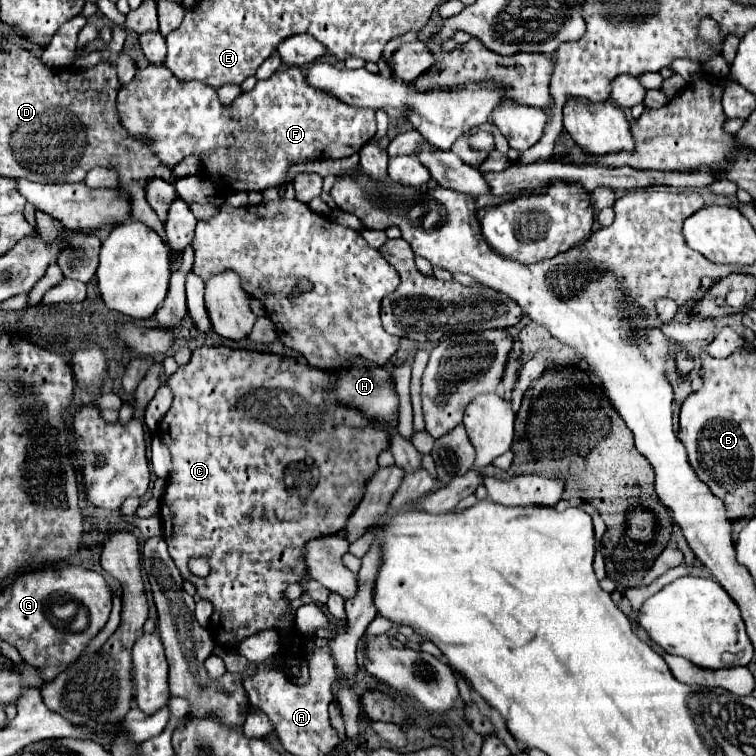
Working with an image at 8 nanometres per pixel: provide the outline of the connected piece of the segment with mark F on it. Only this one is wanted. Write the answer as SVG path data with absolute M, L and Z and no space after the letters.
M147 65L139 69L129 85L117 93L117 113L123 129L137 137L143 133L147 147L167 165L175 167L185 157L197 157L209 181L219 193L229 191L265 191L269 187L285 185L291 167L299 163L313 163L325 159L343 159L357 153L363 143L371 141L377 133L375 111L365 107L349 107L307 87L301 67L287 67L275 71L269 79L257 81L251 91L241 93L231 105L223 105L217 91L201 81L177 81L165 65Z

